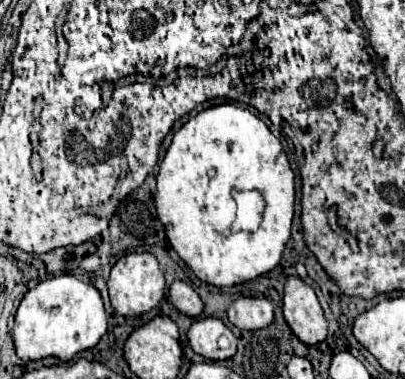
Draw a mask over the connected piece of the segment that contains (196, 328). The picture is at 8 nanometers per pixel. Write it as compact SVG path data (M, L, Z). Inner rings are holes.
M204 317L204 319L194 321L192 327L188 329L188 341L196 353L200 353L202 357L206 357L210 361L222 361L222 359L232 357L236 353L236 345L238 345L236 335L216 317ZM220 335L226 335L230 339L232 347L220 349L216 343Z

